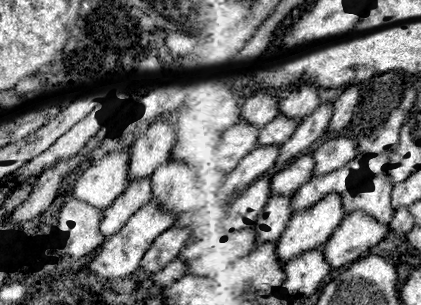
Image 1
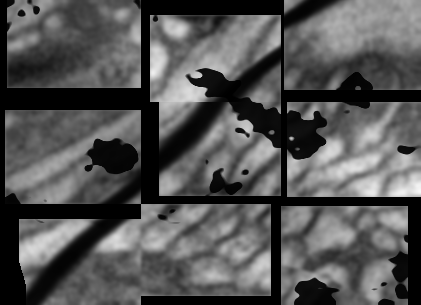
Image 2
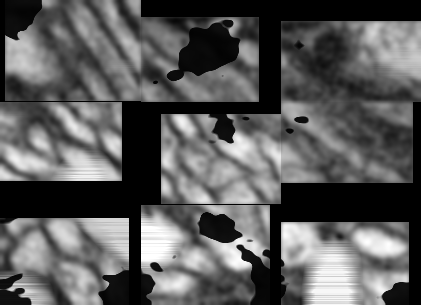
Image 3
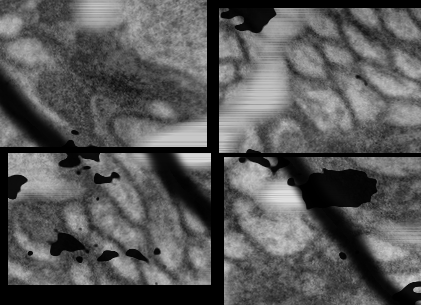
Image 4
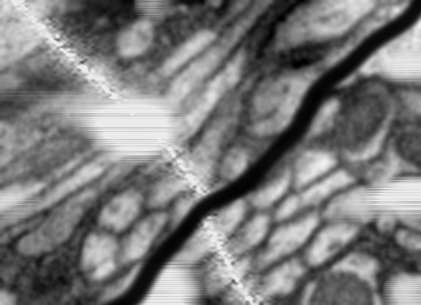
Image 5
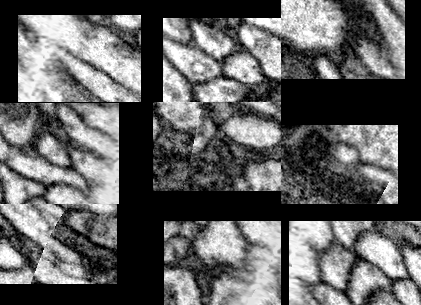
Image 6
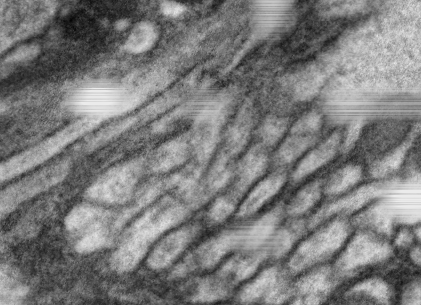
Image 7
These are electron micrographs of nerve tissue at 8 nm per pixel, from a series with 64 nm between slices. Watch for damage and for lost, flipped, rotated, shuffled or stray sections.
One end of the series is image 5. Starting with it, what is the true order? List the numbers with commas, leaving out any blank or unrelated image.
5, 1, 7, 2, 6, 3, 4

